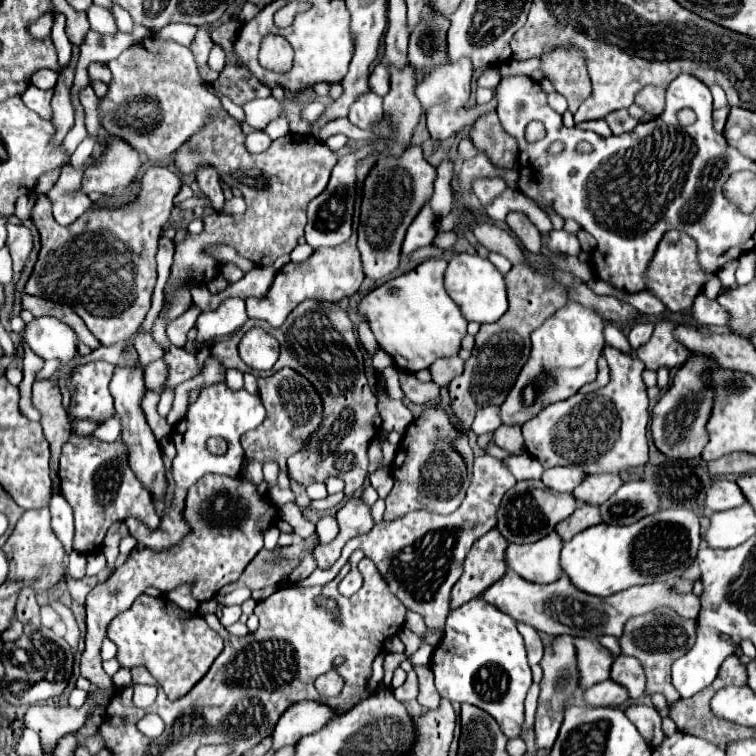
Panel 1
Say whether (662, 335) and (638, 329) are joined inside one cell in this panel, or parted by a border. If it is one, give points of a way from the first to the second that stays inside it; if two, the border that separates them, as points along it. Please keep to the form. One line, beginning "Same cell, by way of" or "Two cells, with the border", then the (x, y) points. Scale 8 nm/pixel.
Two cells, with the border (634, 351), (637, 350), (637, 348), (640, 348), (643, 344), (646, 344), (651, 339), (651, 336), (653, 335), (654, 331), (653, 320)

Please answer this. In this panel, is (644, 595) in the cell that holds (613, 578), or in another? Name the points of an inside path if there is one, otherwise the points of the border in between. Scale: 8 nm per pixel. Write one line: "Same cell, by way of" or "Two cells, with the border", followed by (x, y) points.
Two cells, with the border (564, 573), (578, 589), (588, 592), (590, 595), (602, 597), (612, 596), (633, 586), (644, 586), (645, 584), (654, 584), (655, 582), (674, 583)

